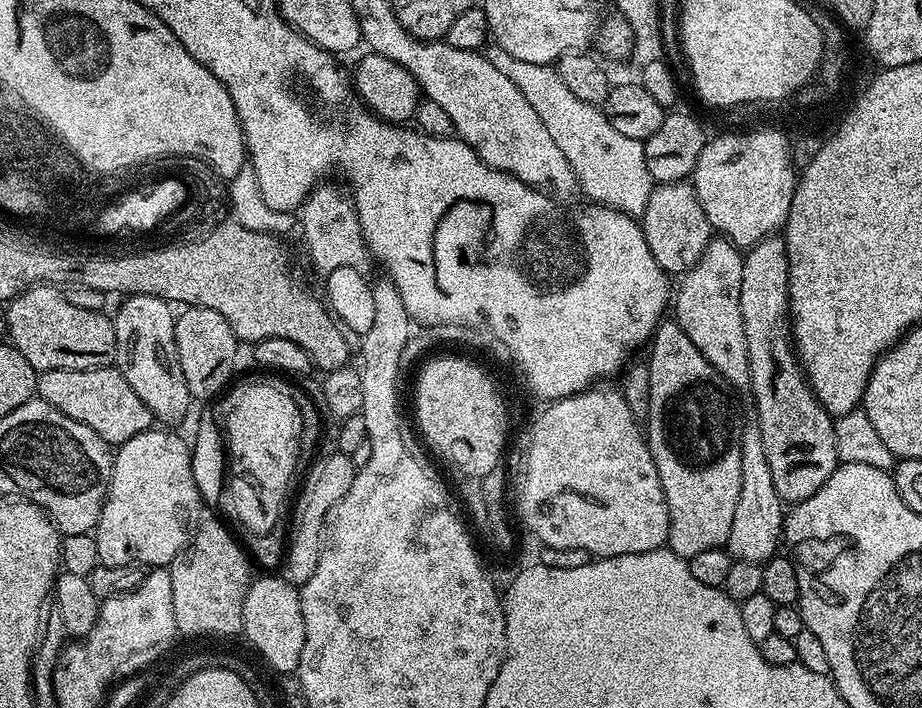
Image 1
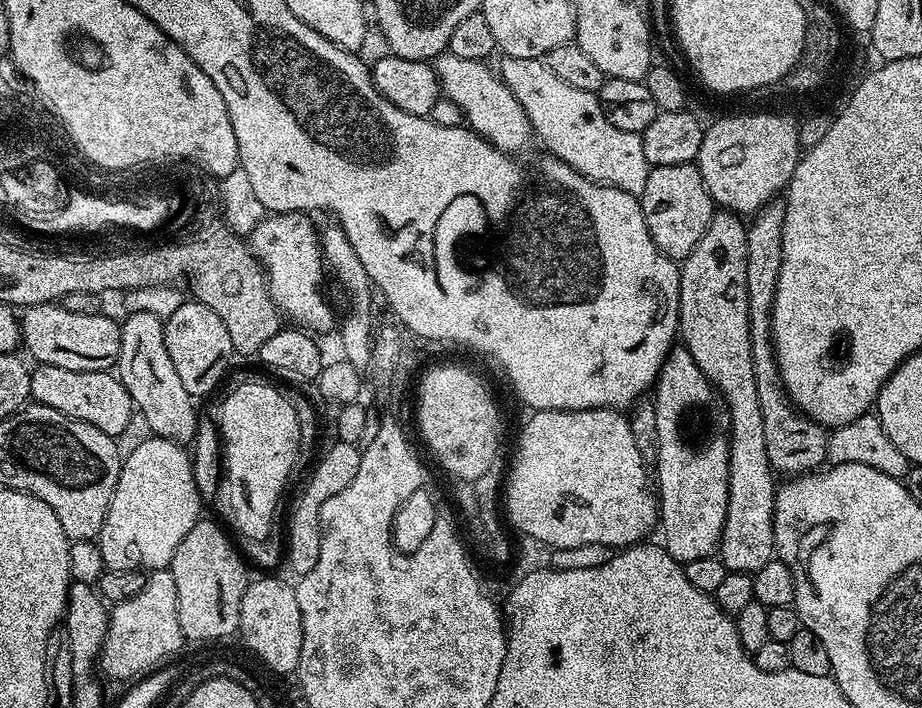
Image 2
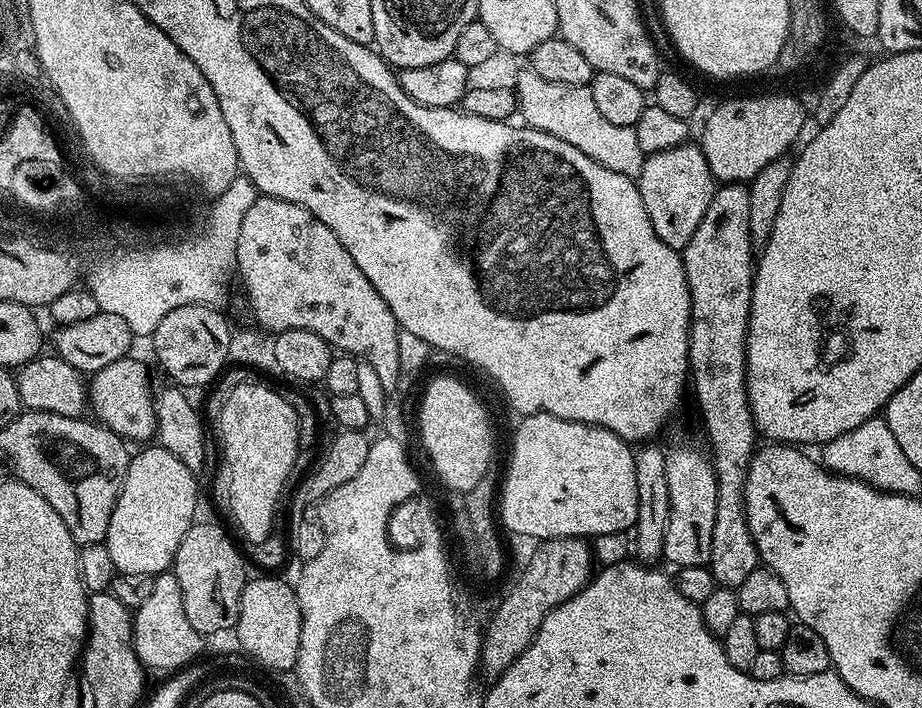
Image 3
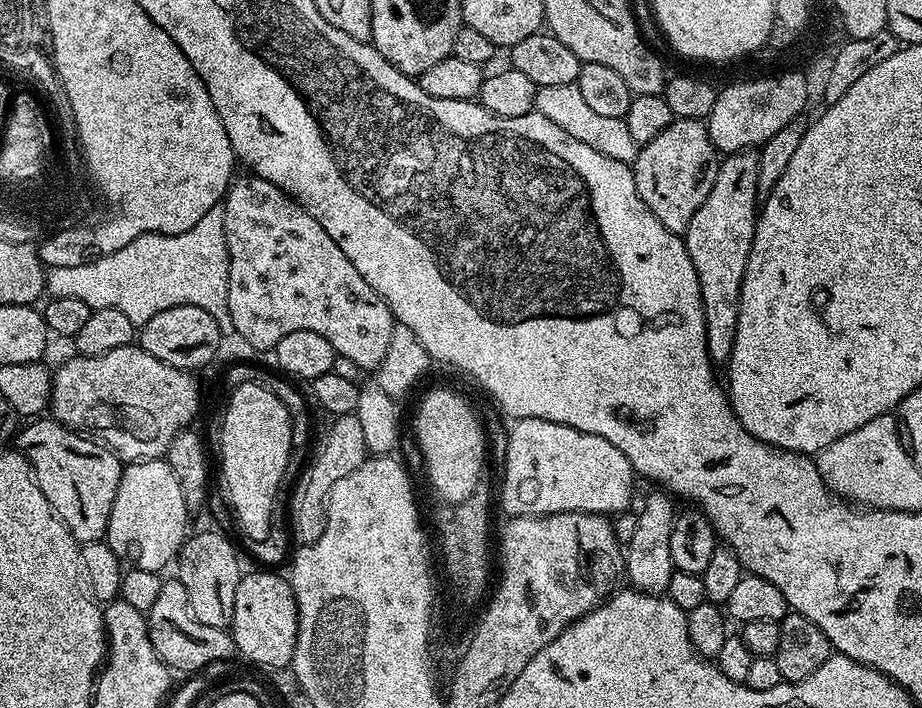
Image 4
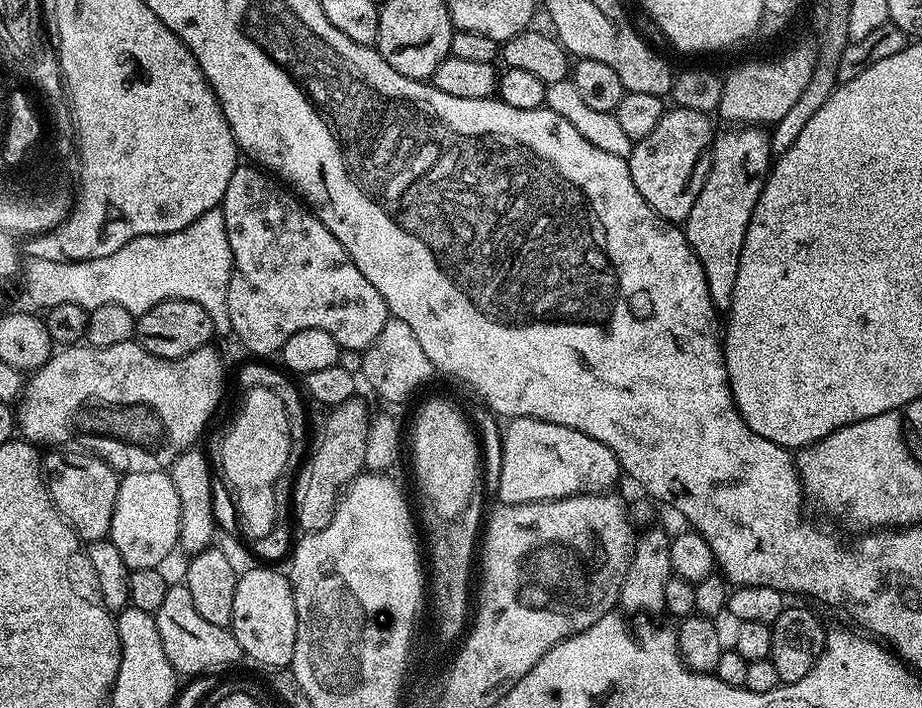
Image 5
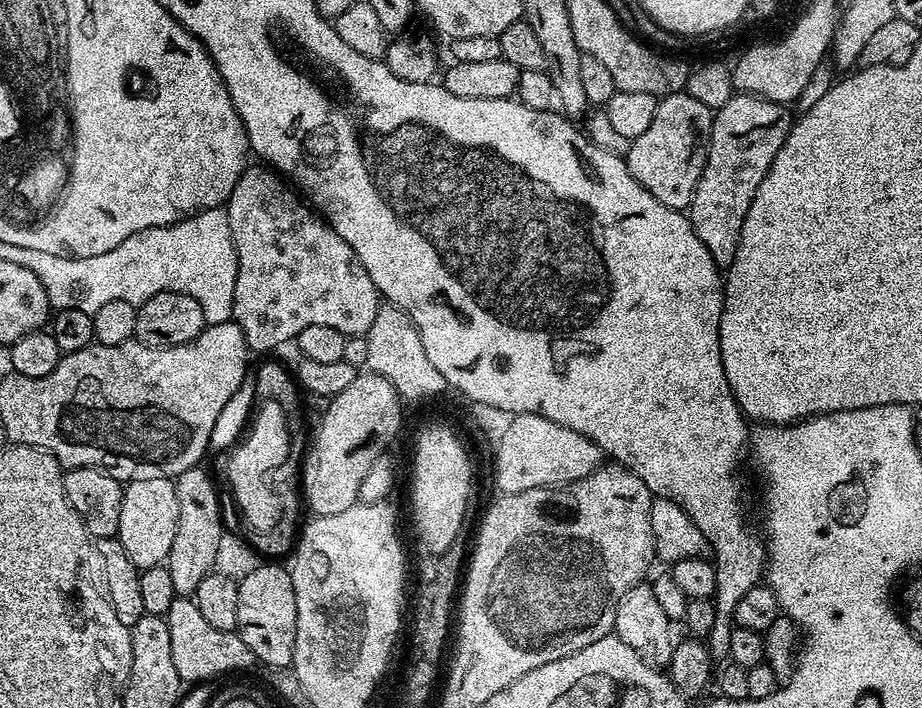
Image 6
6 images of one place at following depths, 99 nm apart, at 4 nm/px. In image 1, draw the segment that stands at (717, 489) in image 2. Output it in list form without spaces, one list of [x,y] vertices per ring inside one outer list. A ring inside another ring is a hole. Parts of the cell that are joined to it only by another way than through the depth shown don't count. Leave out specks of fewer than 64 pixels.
[[[665,318],[656,325],[650,341],[652,353],[646,357],[650,374],[650,410],[646,421],[648,449],[658,466],[658,478],[668,507],[667,547],[682,557],[702,554],[702,550],[724,548],[730,538],[730,526],[734,522],[734,506],[738,506],[738,490],[742,488],[742,454],[740,433],[742,415],[736,405],[737,393],[702,358],[702,350],[686,338],[675,319]]]

